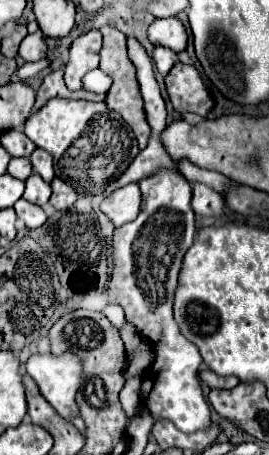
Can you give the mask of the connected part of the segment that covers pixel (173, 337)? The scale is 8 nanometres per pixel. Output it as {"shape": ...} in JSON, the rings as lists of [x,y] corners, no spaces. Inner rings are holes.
{"shape":[[[161,170],[139,182],[143,194],[141,212],[131,224],[115,228],[113,234],[113,274],[109,280],[109,302],[125,310],[141,338],[155,352],[155,362],[147,368],[141,384],[141,406],[153,420],[171,420],[181,432],[199,432],[211,428],[211,408],[203,398],[197,378],[201,354],[175,324],[173,294],[179,280],[183,256],[195,240],[195,216],[191,210],[191,184],[177,172]]]}

